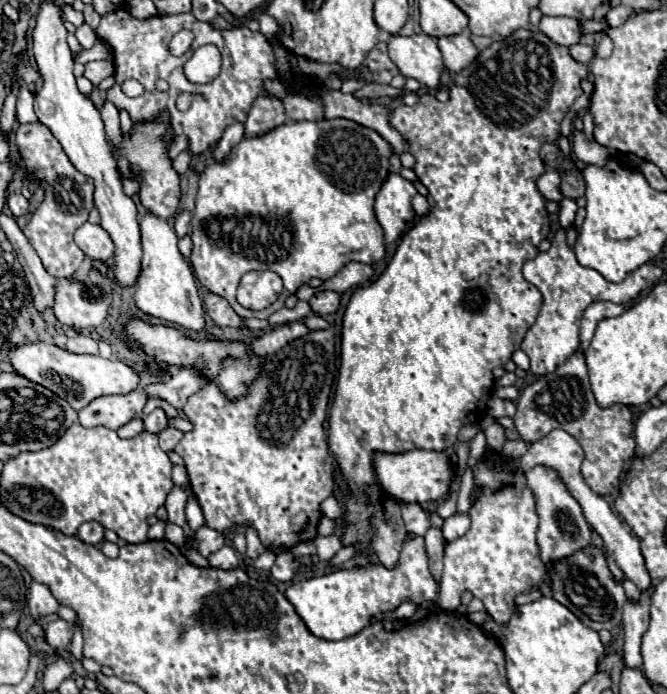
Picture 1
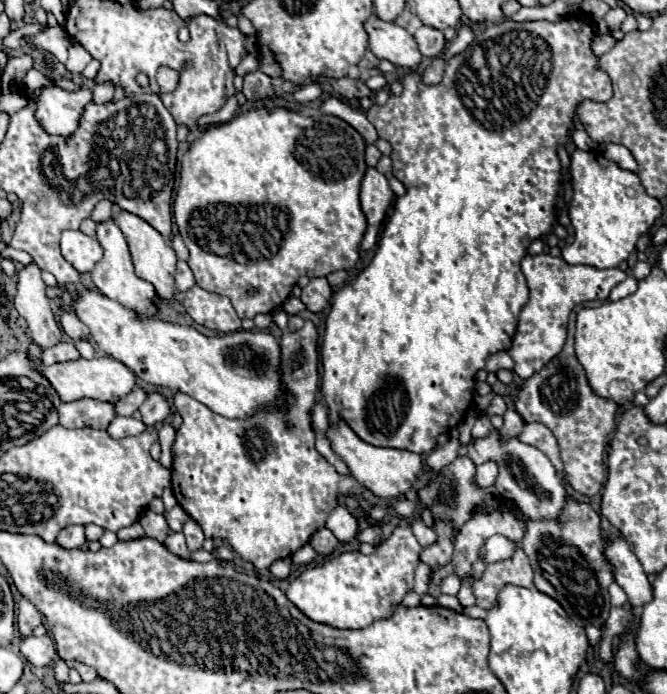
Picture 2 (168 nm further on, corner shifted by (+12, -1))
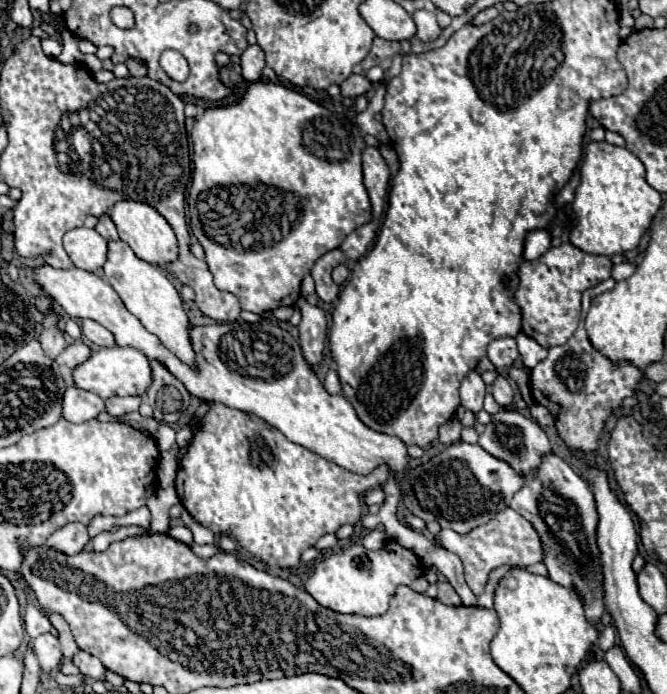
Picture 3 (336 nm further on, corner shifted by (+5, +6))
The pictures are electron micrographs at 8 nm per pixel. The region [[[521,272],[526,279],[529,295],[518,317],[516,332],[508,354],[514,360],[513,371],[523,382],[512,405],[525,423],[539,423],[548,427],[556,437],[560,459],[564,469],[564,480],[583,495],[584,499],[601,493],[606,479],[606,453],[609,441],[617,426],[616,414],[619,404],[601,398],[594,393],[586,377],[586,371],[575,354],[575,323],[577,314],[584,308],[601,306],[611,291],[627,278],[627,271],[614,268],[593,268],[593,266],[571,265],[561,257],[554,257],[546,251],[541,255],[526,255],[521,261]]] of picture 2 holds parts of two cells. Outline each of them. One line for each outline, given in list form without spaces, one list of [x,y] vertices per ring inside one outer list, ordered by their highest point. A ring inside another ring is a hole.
[[[544,251],[541,255],[524,256],[521,272],[526,279],[529,295],[518,317],[508,354],[514,360],[513,371],[525,381],[562,351],[572,309],[581,302],[607,301],[616,285],[627,278],[627,271],[619,267],[601,269],[571,265],[563,258],[550,256]]]
[[[594,300],[578,304],[569,316],[567,339],[562,351],[546,366],[523,382],[512,405],[525,423],[539,423],[548,427],[556,437],[564,480],[583,495],[584,499],[601,493],[606,479],[606,453],[609,441],[617,426],[619,404],[601,398],[594,393],[586,377],[586,371],[575,354],[575,323],[577,314],[584,308],[601,306],[603,301]]]

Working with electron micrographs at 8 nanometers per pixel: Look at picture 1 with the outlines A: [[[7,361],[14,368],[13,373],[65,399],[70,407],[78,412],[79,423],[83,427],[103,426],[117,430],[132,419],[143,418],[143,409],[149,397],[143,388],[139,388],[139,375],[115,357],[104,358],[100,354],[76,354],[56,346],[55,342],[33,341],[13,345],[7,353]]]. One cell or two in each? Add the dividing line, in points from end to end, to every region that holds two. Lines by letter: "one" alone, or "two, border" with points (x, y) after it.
A: two, border (138, 388), (124, 393), (97, 396), (78, 412)

